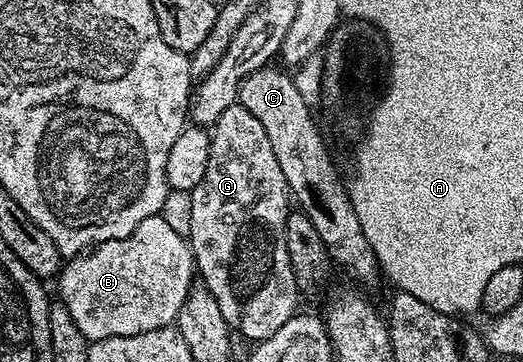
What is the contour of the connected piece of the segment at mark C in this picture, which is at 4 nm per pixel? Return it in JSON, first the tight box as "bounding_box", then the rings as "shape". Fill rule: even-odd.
{"bounding_box":[238,64,381,286],"shape":[[[268,64],[261,67],[257,72],[250,74],[242,84],[239,85],[238,105],[244,106],[257,120],[261,120],[261,128],[265,128],[265,136],[269,136],[269,144],[273,144],[273,156],[277,156],[277,164],[281,164],[281,172],[285,172],[285,184],[290,197],[297,201],[298,209],[303,211],[309,220],[313,220],[313,228],[317,228],[317,236],[325,244],[332,263],[336,267],[344,266],[357,281],[363,286],[371,286],[378,278],[381,278],[379,261],[369,244],[365,240],[365,232],[361,228],[361,220],[357,220],[357,212],[351,203],[351,195],[345,182],[339,179],[339,170],[327,151],[327,142],[311,115],[312,107],[297,92],[297,84],[290,73],[283,70],[274,70],[274,65]]]}

